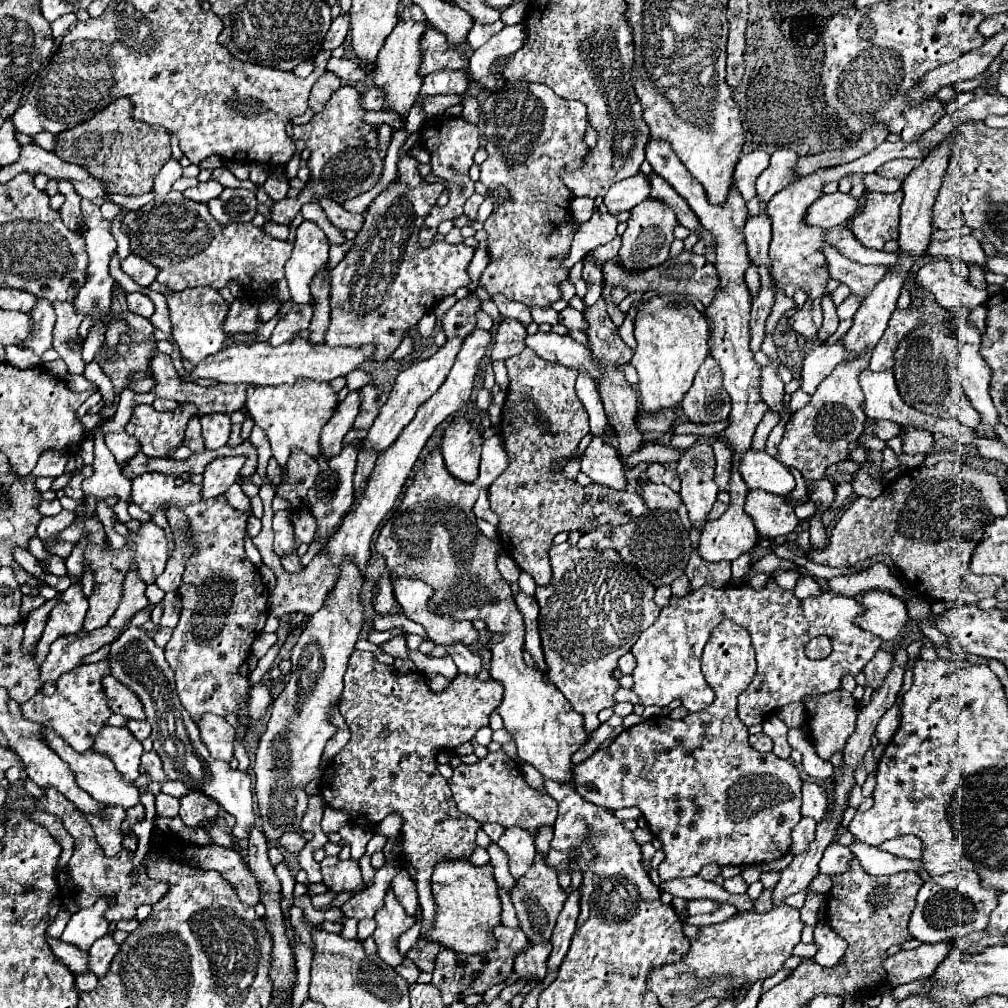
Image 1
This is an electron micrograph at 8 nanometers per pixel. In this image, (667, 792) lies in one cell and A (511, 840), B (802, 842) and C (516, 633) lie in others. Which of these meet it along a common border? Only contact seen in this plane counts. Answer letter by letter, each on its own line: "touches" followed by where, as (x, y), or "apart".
A: apart
B: touches (791, 832)
C: touches (573, 774)

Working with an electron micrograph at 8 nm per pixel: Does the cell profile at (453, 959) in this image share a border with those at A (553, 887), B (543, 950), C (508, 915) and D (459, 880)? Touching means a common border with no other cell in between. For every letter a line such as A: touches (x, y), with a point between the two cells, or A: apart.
A: touches (525, 935)
B: touches (518, 955)
C: touches (511, 927)
D: touches (476, 953)

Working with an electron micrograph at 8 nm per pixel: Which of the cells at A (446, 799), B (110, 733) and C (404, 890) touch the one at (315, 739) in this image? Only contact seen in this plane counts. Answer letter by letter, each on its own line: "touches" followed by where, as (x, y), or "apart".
A: touches (343, 679)
B: apart
C: apart

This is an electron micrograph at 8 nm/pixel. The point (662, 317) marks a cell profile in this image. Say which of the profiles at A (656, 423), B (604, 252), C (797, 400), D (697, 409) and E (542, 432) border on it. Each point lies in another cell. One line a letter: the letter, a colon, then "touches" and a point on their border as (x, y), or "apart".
A: touches (656, 412)
B: apart
C: apart
D: touches (693, 380)
E: apart

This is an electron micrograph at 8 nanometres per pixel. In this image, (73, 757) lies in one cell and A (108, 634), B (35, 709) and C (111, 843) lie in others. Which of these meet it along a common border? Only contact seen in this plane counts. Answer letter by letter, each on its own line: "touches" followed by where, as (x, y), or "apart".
A: apart
B: touches (66, 741)
C: touches (116, 805)

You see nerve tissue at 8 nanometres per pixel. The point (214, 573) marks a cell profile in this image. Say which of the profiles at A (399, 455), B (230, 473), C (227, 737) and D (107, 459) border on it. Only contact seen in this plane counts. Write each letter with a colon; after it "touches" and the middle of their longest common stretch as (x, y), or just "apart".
A: touches (267, 602)
B: touches (207, 498)
C: touches (209, 713)
D: touches (137, 504)

